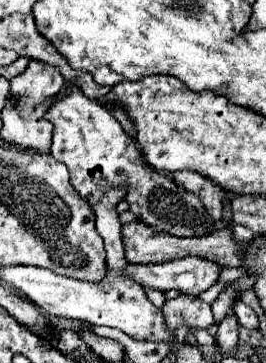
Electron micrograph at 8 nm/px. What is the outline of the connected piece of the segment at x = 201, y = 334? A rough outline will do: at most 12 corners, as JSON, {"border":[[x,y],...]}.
{"border":[[192,329],[196,345],[210,347],[214,337],[206,329]]}

